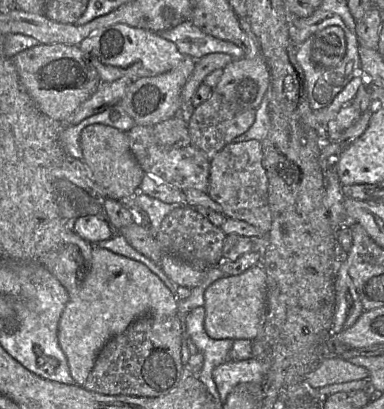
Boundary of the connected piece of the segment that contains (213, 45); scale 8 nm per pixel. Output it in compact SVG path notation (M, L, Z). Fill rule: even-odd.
M189 20L155 33L173 42L182 55L195 60L210 53L226 53L234 60L244 58L244 52L239 46L206 34Z

